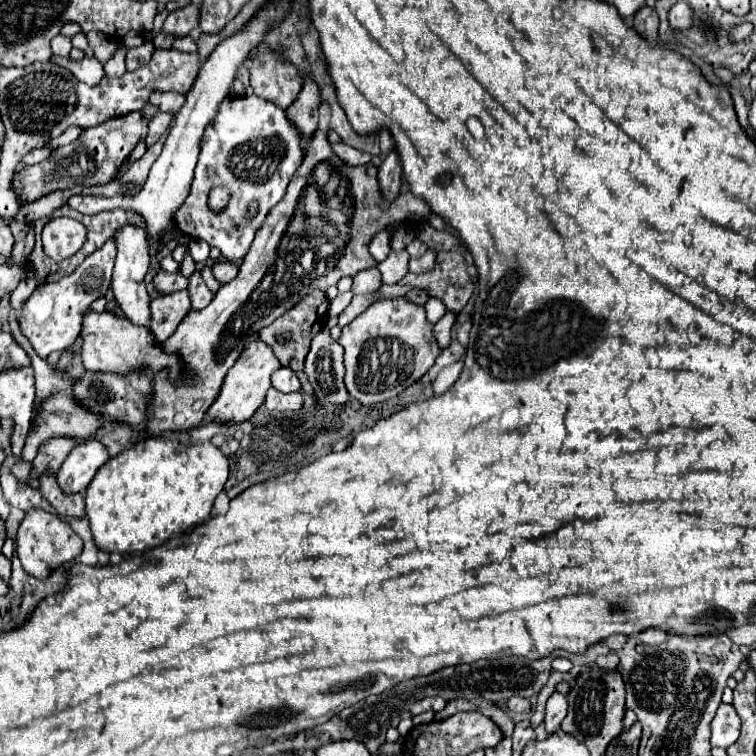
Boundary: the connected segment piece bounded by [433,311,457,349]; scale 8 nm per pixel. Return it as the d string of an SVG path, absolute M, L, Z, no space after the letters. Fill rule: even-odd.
M447 311L447 315L443 315L435 323L435 327L433 327L433 335L435 335L435 339L437 339L437 343L439 343L441 349L445 349L449 345L449 341L451 341L451 329L455 325L455 319L457 319L457 313Z

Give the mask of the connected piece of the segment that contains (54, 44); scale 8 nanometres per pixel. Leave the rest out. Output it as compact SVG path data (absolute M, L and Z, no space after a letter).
M57 35L57 37L51 41L51 49L53 49L53 53L59 55L59 57L69 57L69 51L71 51L71 41L69 41L69 37Z

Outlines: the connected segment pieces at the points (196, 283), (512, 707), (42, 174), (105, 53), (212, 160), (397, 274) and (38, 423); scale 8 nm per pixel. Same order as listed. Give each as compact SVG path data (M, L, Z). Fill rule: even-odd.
M195 271L191 277L189 277L189 293L191 293L191 305L193 309L203 309L209 305L209 301L213 299L213 293L209 291L209 287L205 285L205 281L201 279L201 273Z
M515 697L515 699L509 699L507 701L507 709L509 711L515 711L515 713L529 713L531 711L531 705L523 697Z
M147 103L143 111L133 111L131 115L123 115L119 119L109 119L107 123L101 123L99 127L83 129L81 137L69 145L57 147L53 155L47 161L41 161L37 165L27 165L13 177L13 187L17 195L21 195L27 203L35 201L51 191L57 189L69 189L75 183L83 185L103 185L115 179L117 169L121 163L129 157L129 153L135 149L135 145L145 139L147 125L153 119L157 107Z
M89 31L87 41L89 41L89 47L93 49L97 61L101 61L101 63L107 63L117 51L117 41L109 39L107 35L103 35L99 31Z
M257 95L227 97L203 135L191 193L175 213L175 227L187 237L203 239L211 247L221 249L229 261L243 259L253 243L255 231L261 227L269 209L283 199L291 177L299 169L303 161L301 143L303 137L279 105ZM213 187L227 187L231 191L231 199L221 213L211 211L207 205L207 195ZM251 203L259 205L259 215L249 217L247 209Z
M391 251L389 257L383 263L379 263L377 267L383 275L383 283L393 285L409 273L409 253L407 251Z
M55 393L41 405L33 419L31 433L21 453L23 461L33 461L39 445L51 437L71 435L89 439L101 427L101 423L105 423L105 419L91 415L91 411L83 411L83 407L79 407L79 403L71 399L71 395Z

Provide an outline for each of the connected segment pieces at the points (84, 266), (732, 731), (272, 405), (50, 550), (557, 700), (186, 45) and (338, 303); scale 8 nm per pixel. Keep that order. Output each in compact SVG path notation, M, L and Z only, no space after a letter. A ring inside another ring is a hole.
M107 241L95 253L91 253L71 275L63 277L57 283L47 283L33 291L33 295L25 301L23 313L19 317L21 331L29 337L39 357L47 357L53 351L63 351L75 343L81 333L83 315L91 309L91 303L99 297L105 297L111 287L111 273L115 261L115 243Z
M721 703L711 721L711 747L729 747L737 741L741 731L741 719L733 705Z
M273 387L267 391L267 399L265 399L267 409L297 411L301 405L303 405L303 395L301 393L281 393L281 391L275 391Z
M29 509L25 513L25 519L21 521L17 529L15 545L17 545L17 557L21 559L23 569L37 579L45 579L59 565L73 561L81 553L81 547L83 547L79 535L71 529L67 521L43 509Z
M555 691L555 695L551 695L547 701L547 715L545 715L547 733L555 733L555 727L561 725L565 715L567 715L567 699L565 695Z
M187 35L187 37L177 37L177 39L175 39L175 43L173 43L173 49L187 53L195 53L195 51L197 51L195 41L193 41L189 35Z
M347 291L347 293L339 293L339 295L329 303L329 311L327 311L327 315L329 315L329 317L337 317L337 315L349 305L351 297L353 297L351 291Z

